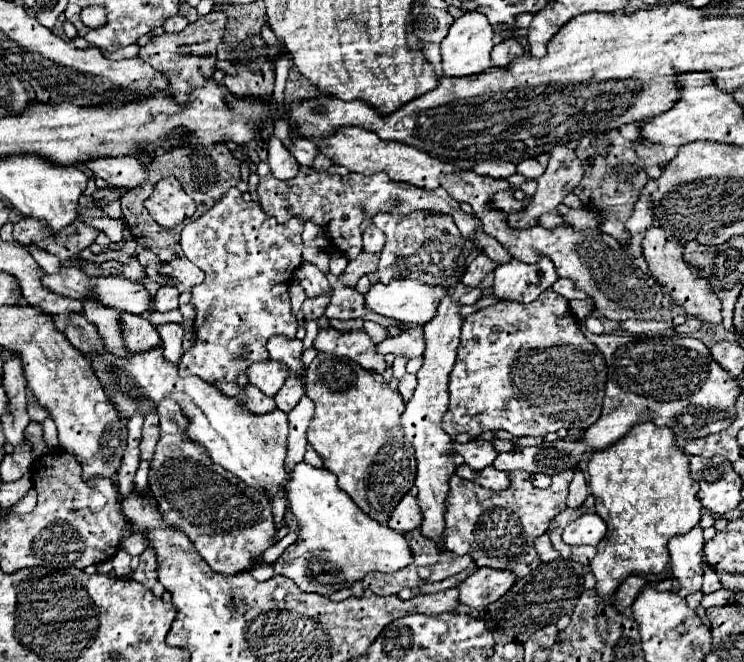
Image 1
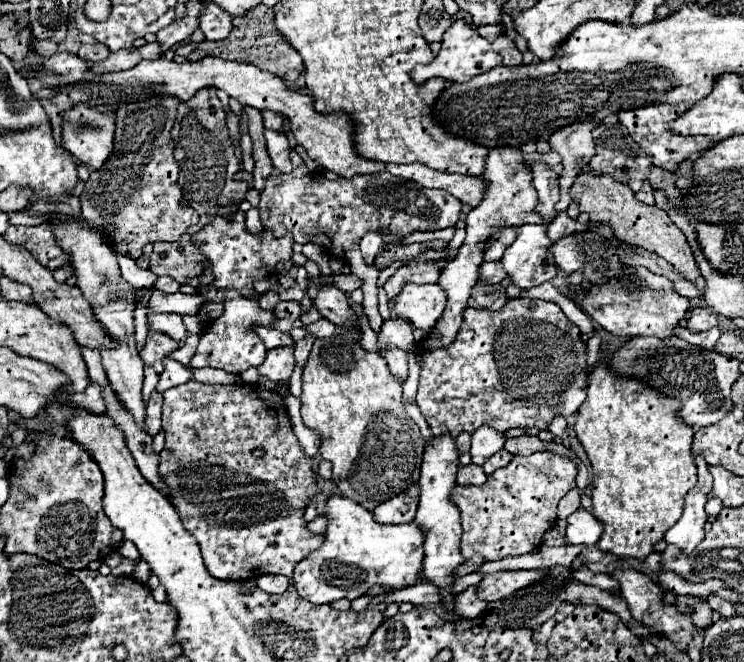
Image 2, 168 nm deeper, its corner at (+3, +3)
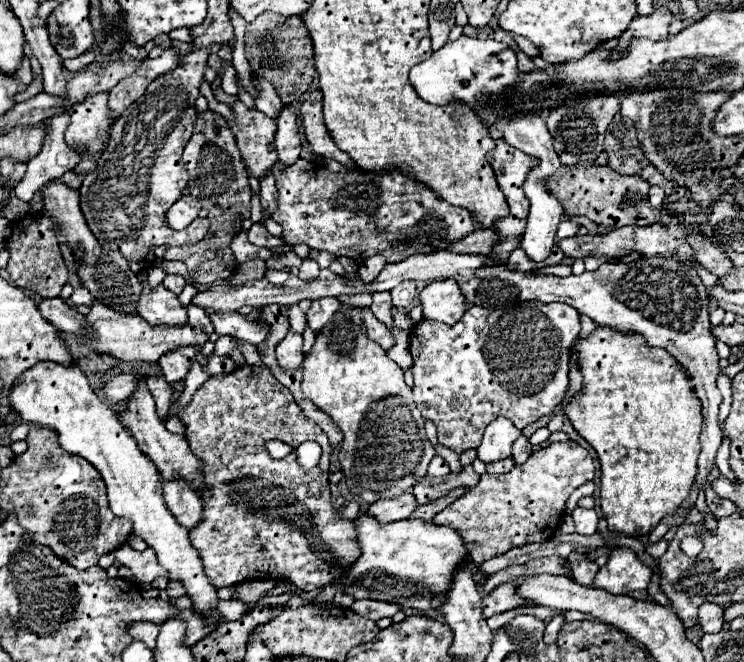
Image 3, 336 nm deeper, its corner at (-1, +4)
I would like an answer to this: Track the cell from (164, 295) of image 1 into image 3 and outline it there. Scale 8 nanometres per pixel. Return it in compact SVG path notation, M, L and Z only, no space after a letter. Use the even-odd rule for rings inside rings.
M168 274L166 278L164 278L164 288L168 288L170 292L174 292L176 296L182 292L182 288L184 288L184 284L186 284L186 280L182 278L182 276L172 276L172 274Z

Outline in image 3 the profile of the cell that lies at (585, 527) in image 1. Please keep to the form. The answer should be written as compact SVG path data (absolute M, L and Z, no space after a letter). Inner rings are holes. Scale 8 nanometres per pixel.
M576 508L572 512L572 518L574 518L574 524L576 524L576 532L578 534L584 534L584 536L590 536L596 532L596 522L598 522L598 514L594 510L586 510L586 508Z

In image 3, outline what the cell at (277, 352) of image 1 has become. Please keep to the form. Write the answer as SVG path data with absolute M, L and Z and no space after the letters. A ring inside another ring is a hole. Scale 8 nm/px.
M206 312L214 324L214 330L224 336L236 336L238 340L244 340L252 346L262 344L268 338L268 324L260 322L260 320L248 320L244 314L240 312Z

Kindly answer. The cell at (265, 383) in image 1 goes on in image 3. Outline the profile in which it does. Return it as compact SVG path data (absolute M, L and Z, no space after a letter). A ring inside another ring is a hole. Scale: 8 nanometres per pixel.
M288 332L286 338L276 346L276 360L278 360L280 368L284 368L284 370L300 368L302 360L304 360L304 354L302 354L302 334Z

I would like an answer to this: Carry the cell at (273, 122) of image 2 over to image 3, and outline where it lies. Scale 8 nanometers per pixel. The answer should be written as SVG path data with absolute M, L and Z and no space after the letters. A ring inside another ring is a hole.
M256 78L256 86L258 86L258 92L260 92L260 96L254 100L254 102L256 102L256 108L258 108L260 112L264 112L266 116L276 118L276 116L280 114L280 110L284 108L284 104L282 104L282 100L278 98L274 86L268 84L268 82L262 80L262 78Z

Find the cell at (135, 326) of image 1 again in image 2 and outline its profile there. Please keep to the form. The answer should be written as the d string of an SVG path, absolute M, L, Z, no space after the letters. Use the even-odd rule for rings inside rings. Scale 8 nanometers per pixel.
M150 333L146 345L144 345L142 353L140 353L140 357L142 357L142 361L144 361L146 365L154 367L156 373L160 375L160 373L164 371L164 363L162 363L162 361L164 361L172 351L176 351L178 347L180 347L180 345L178 345L176 341L172 341L170 337L164 337L164 333Z

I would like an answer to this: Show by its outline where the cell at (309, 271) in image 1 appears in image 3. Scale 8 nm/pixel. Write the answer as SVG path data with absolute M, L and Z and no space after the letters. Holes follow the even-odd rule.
M366 306L366 308L358 308L360 314L362 314L362 320L364 320L364 326L366 326L366 334L370 340L378 342L384 350L390 350L392 344L394 344L394 338L390 336L388 328L372 314L372 310Z

